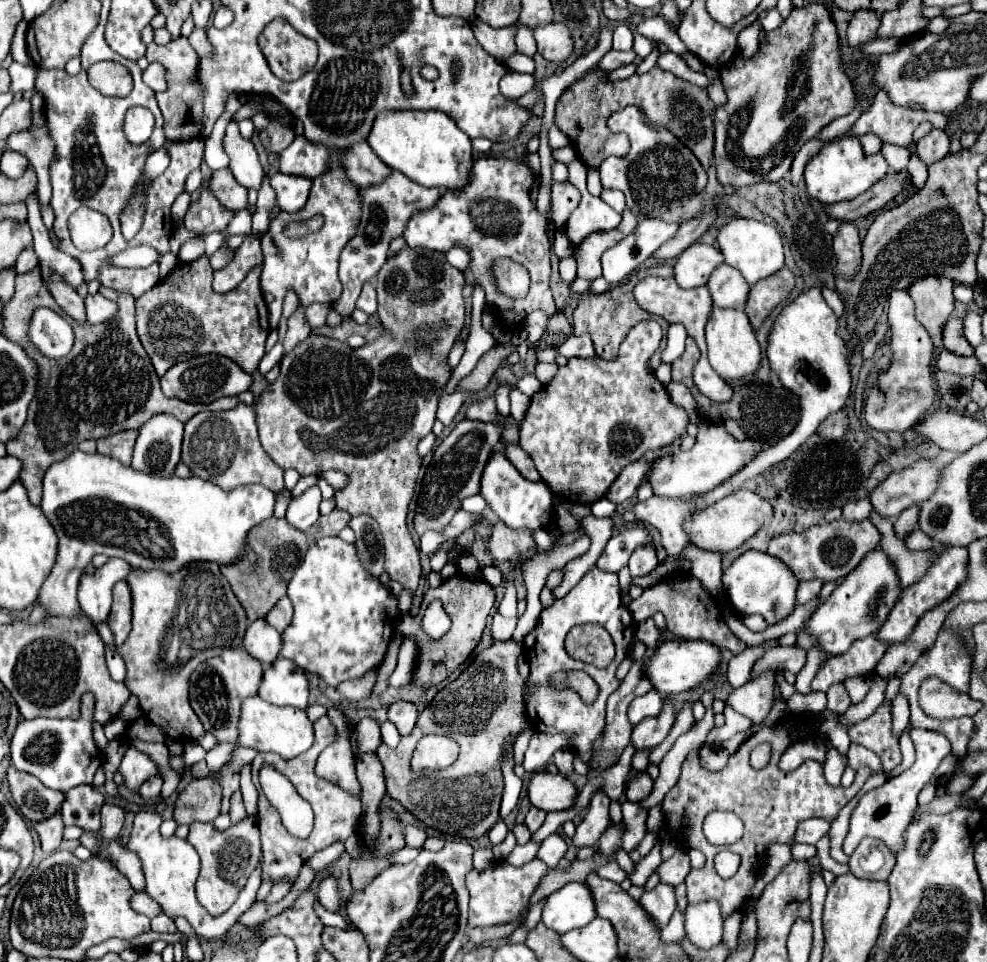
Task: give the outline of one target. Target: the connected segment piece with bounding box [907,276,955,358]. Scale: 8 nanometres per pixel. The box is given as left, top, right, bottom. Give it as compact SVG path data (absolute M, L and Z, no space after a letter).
M931 276L931 278L917 280L907 292L917 306L917 314L915 314L917 320L923 324L923 328L929 332L933 340L935 358L937 358L945 350L941 340L943 326L955 308L953 282L947 278Z

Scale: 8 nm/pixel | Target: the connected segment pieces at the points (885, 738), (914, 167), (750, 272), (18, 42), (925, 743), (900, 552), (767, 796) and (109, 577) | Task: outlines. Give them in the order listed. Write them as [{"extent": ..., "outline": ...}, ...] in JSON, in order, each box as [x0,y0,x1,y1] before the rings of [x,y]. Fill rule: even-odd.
[{"extent":[849,700,902,772],"outline":[[[883,700],[879,708],[865,720],[857,722],[849,736],[853,742],[871,748],[881,758],[882,772],[890,772],[902,761],[899,738],[893,734],[891,722],[891,702]]]},{"extent":[909,156,927,190],"outline":[[[911,156],[911,162],[909,162],[909,174],[911,174],[911,180],[913,180],[913,186],[919,190],[925,186],[925,180],[927,180],[927,168],[923,168],[923,164],[919,164],[917,156]]]},{"extent":[719,218,785,284],"outline":[[[735,218],[727,226],[719,230],[719,248],[725,256],[725,262],[739,270],[749,284],[755,284],[775,272],[779,272],[785,266],[783,256],[783,242],[775,226],[751,220],[751,218]]]},{"extent":[11,19,31,62],"outline":[[[22,19],[17,26],[15,36],[13,36],[13,44],[11,44],[11,54],[13,54],[13,60],[17,60],[17,62],[31,62],[31,56],[27,44],[25,44],[25,32],[27,30],[28,23]]]},{"extent":[843,728,951,856],"outline":[[[913,728],[911,730],[911,738],[917,750],[917,760],[915,764],[905,770],[899,776],[889,778],[883,786],[869,790],[857,804],[857,808],[851,814],[851,826],[849,826],[849,834],[845,838],[843,850],[847,856],[853,854],[853,850],[859,846],[859,842],[865,836],[871,838],[879,838],[883,840],[893,852],[899,852],[899,848],[903,848],[903,832],[907,830],[907,824],[911,824],[913,818],[913,810],[917,808],[917,794],[921,792],[921,788],[931,780],[933,772],[937,770],[939,762],[951,754],[951,744],[949,740],[941,734],[941,732],[933,732],[933,730],[921,730],[921,728]]]},{"extent":[870,510,933,588],"outline":[[[874,510],[871,511],[870,520],[881,533],[880,547],[889,556],[889,562],[899,576],[899,588],[911,586],[915,580],[919,580],[919,576],[923,576],[933,550],[907,550],[904,540],[895,536],[891,520],[879,516]]]},{"extent":[663,724,871,918],"outline":[[[799,724],[793,728],[787,728],[787,726],[763,728],[745,740],[745,744],[729,758],[729,764],[721,772],[703,770],[699,766],[699,750],[689,752],[687,760],[683,762],[679,782],[669,790],[669,794],[663,800],[663,814],[667,818],[667,828],[673,838],[679,840],[679,838],[683,838],[683,832],[689,830],[685,846],[697,848],[707,856],[705,866],[697,872],[691,872],[685,878],[687,898],[691,904],[715,898],[721,902],[723,918],[727,918],[731,912],[739,910],[745,904],[745,900],[749,898],[749,890],[757,880],[767,846],[775,844],[775,842],[791,846],[797,824],[807,818],[825,818],[827,822],[833,822],[839,811],[859,792],[863,782],[871,776],[869,770],[859,770],[857,780],[849,788],[835,788],[835,786],[827,784],[827,780],[823,776],[823,766],[817,760],[805,760],[797,770],[781,772],[777,766],[779,756],[801,734],[807,734],[805,724]],[[795,728],[803,728],[803,730],[795,730]],[[763,742],[771,744],[771,748],[773,748],[771,760],[765,768],[755,770],[749,764],[749,754],[753,748]],[[713,810],[735,812],[745,824],[743,838],[731,846],[733,852],[737,852],[743,860],[741,870],[737,870],[737,874],[731,880],[723,880],[717,876],[717,872],[713,868],[713,858],[719,852],[719,846],[709,844],[703,834],[703,828],[701,828],[705,816]]]},{"extent":[79,558,131,624],"outline":[[[109,558],[103,568],[97,568],[93,576],[83,574],[79,582],[79,606],[91,618],[93,624],[103,624],[111,612],[111,588],[115,582],[125,580],[131,566],[121,558]]]}]

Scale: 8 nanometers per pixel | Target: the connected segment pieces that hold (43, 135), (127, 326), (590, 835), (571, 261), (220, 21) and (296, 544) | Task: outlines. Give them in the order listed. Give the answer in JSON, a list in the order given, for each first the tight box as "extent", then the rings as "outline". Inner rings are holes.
[{"extent":[3,125,55,206],"outline":[[[47,125],[26,131],[14,132],[7,138],[3,150],[13,150],[29,158],[39,178],[39,204],[45,206],[51,201],[51,178],[49,166],[55,156],[55,144],[49,136]]]},{"extent":[3,268,237,506],"outline":[[[33,268],[25,274],[17,276],[17,286],[13,298],[5,306],[3,316],[3,334],[9,340],[15,340],[23,346],[23,350],[39,364],[39,386],[41,392],[29,406],[27,424],[23,432],[15,436],[15,440],[7,442],[7,454],[21,460],[23,470],[19,480],[29,492],[31,504],[39,506],[43,496],[43,474],[53,462],[65,460],[79,442],[83,440],[99,440],[123,430],[141,428],[155,414],[171,414],[181,422],[187,422],[191,416],[203,410],[229,410],[237,406],[237,398],[217,400],[215,404],[187,404],[183,400],[167,398],[159,388],[159,378],[151,366],[151,360],[141,346],[135,328],[135,300],[131,296],[119,296],[119,292],[101,286],[99,292],[105,298],[119,304],[119,316],[111,324],[99,326],[79,326],[67,316],[51,292],[41,284],[39,268]],[[35,308],[51,308],[59,316],[67,316],[75,330],[75,344],[67,360],[51,360],[43,356],[35,344],[29,340],[29,322]]]},{"extent":[573,790,611,848],"outline":[[[597,790],[593,794],[589,802],[589,812],[585,814],[583,822],[577,826],[577,832],[573,836],[573,844],[577,848],[593,846],[601,838],[601,834],[609,824],[609,804],[611,800],[605,796],[603,790]]]},{"extent":[559,256,577,284],"outline":[[[573,256],[571,258],[560,260],[559,274],[561,279],[568,284],[577,277],[577,265]]]},{"extent":[213,5,234,29],"outline":[[[220,5],[218,10],[214,14],[213,26],[222,29],[230,25],[233,19],[234,19],[233,11],[225,5]]]},{"extent":[221,516,309,622],"outline":[[[271,516],[249,532],[247,548],[245,548],[241,560],[235,566],[221,568],[221,574],[229,580],[231,590],[235,592],[237,600],[243,604],[249,622],[253,622],[257,618],[265,618],[269,614],[269,610],[277,604],[277,600],[285,596],[287,584],[289,584],[291,576],[295,574],[295,568],[303,562],[307,548],[309,548],[307,534],[291,528],[285,518],[277,520],[275,516]]]}]

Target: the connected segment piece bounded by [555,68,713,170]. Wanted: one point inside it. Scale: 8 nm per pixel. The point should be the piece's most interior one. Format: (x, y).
(582, 111)

